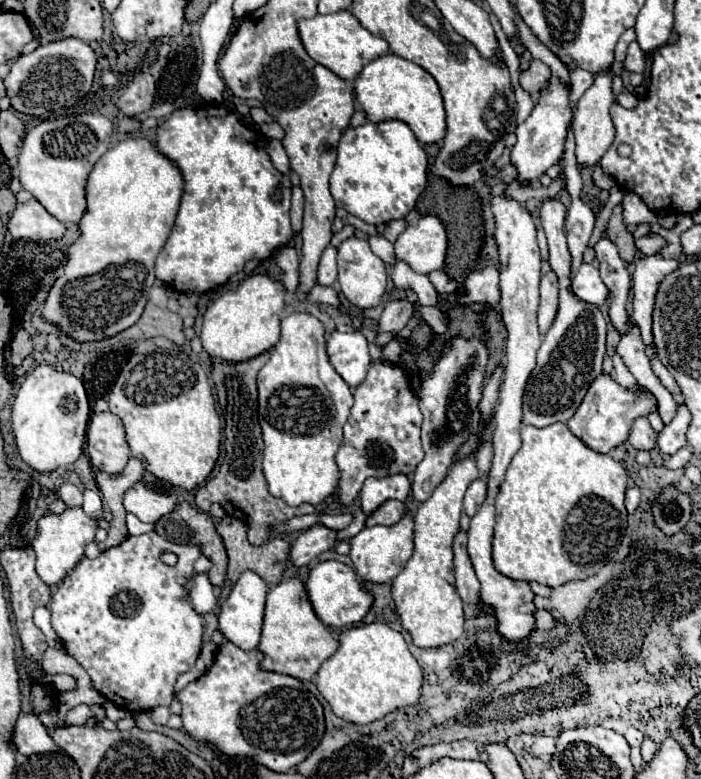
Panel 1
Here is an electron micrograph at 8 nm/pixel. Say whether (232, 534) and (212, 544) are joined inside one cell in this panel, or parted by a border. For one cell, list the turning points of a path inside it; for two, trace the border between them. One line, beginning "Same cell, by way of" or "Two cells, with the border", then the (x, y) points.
Two cells, with the border (215, 525), (216, 529), (218, 530), (218, 533), (222, 536), (226, 548), (226, 553), (229, 559), (225, 584)

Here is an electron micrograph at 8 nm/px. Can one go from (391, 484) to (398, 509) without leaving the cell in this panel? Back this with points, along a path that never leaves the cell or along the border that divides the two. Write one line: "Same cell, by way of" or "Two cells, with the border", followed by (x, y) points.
Two cells, with the border (367, 516), (371, 515), (371, 512), (376, 511), (387, 500), (395, 499), (404, 502)

